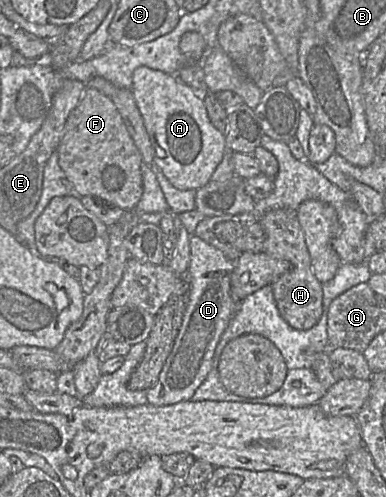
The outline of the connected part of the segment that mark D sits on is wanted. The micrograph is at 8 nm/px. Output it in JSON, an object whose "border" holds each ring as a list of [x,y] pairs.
{"border":[[[191,234],[189,239],[190,262],[187,273],[183,276],[187,278],[190,286],[188,303],[173,348],[158,381],[146,391],[147,403],[154,406],[191,400],[210,372],[215,349],[240,303],[231,295],[231,274],[235,261],[194,234]]]}

